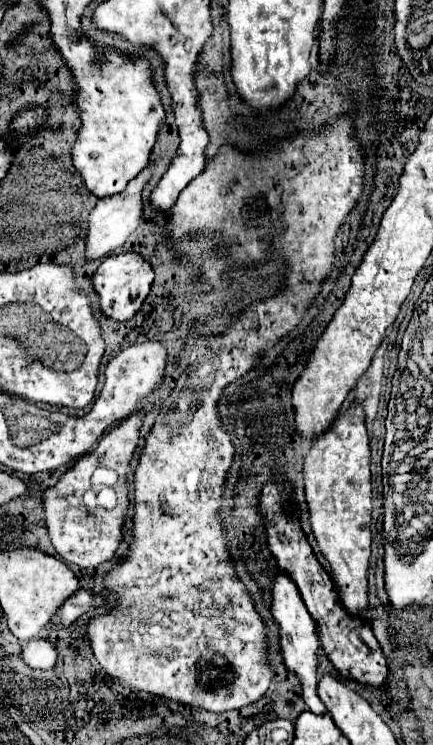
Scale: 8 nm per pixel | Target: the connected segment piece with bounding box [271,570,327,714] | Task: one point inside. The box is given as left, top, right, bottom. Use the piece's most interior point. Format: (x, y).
(296, 628)

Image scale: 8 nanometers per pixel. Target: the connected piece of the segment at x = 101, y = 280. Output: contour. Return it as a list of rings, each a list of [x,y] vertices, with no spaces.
[[[137,254],[109,256],[105,262],[101,262],[97,272],[91,276],[91,284],[93,284],[93,288],[101,300],[101,312],[115,322],[131,320],[139,312],[145,296],[149,294],[153,276],[155,274],[149,266],[149,262]]]

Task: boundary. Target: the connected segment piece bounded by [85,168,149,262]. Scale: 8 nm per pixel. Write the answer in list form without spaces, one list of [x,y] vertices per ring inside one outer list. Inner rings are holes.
[[[145,168],[139,176],[135,176],[127,188],[121,194],[115,194],[111,198],[101,198],[97,206],[89,212],[87,218],[87,234],[85,234],[85,262],[95,262],[101,258],[107,258],[109,254],[121,250],[129,236],[145,222],[143,218],[143,204],[141,204],[141,190],[149,182],[149,170]]]

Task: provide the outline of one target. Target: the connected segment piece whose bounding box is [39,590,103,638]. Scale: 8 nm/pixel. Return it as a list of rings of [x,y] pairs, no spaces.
[[[77,590],[71,598],[67,598],[67,602],[57,610],[53,622],[49,622],[49,626],[45,626],[45,632],[39,634],[39,638],[51,638],[51,628],[67,628],[71,626],[81,614],[85,614],[87,610],[101,606],[103,598],[97,596],[93,598],[89,590]]]

